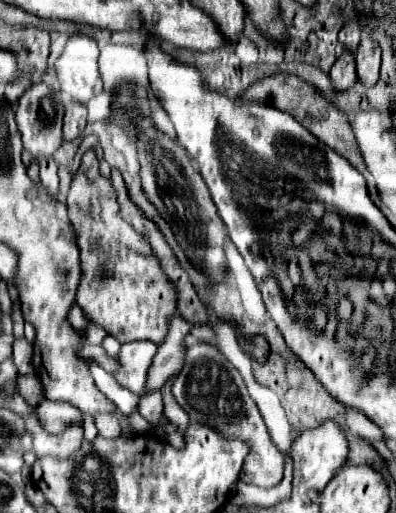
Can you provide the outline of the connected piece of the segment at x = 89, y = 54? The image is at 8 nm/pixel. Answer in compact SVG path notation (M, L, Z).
M74 34L66 42L60 58L54 62L62 92L70 94L76 102L86 104L92 96L102 92L98 54L100 50L94 38L86 34Z

